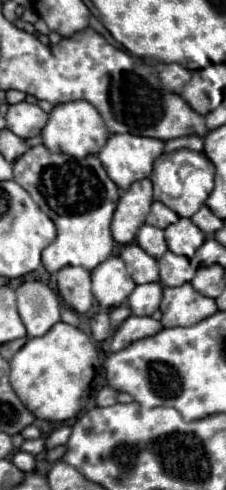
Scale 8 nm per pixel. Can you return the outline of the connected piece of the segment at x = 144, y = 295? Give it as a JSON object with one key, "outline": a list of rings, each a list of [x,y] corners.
{"outline":[[[160,283],[136,285],[134,293],[128,297],[128,305],[134,315],[154,315],[162,301],[164,287]]]}

